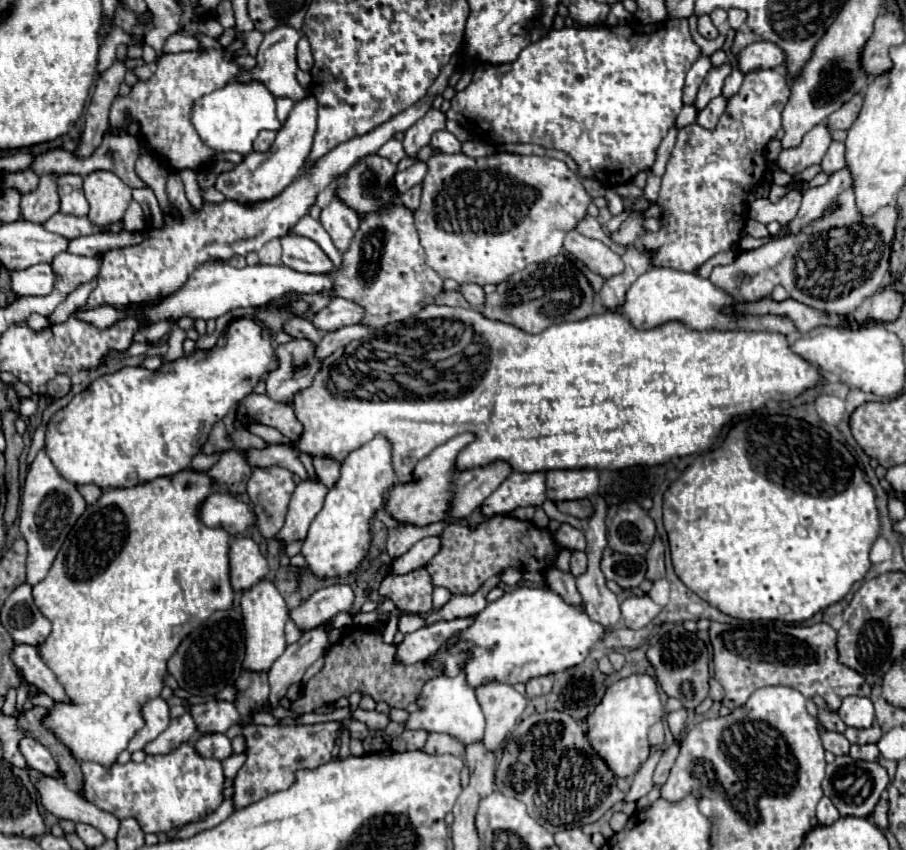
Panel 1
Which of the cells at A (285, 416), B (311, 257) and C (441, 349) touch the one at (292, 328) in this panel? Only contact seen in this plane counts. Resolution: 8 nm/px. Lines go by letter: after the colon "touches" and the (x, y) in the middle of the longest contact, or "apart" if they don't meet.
A: apart
B: apart
C: apart

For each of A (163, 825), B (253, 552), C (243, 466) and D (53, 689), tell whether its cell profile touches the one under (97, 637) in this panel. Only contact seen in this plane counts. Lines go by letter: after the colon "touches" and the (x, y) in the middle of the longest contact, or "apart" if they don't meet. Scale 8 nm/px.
A: touches (98, 762)
B: touches (229, 566)
C: touches (213, 479)
D: touches (56, 679)

